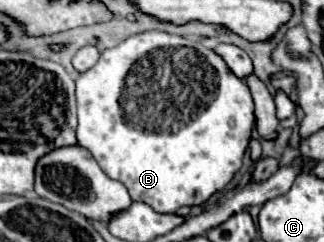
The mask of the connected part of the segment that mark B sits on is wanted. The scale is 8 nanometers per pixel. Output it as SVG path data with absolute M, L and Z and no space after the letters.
M159 30L133 34L127 40L123 40L121 44L117 44L115 48L103 50L99 62L93 68L77 74L75 84L77 84L77 114L79 114L77 142L79 142L81 148L87 148L95 156L97 164L103 168L103 172L109 178L119 180L121 184L127 186L133 200L145 202L157 212L173 214L181 206L197 206L197 204L203 204L205 200L209 200L215 192L223 190L229 184L229 180L235 176L235 172L241 168L243 154L249 146L249 140L251 140L251 134L253 134L253 128L255 128L253 98L251 98L251 92L249 92L247 84L243 80L239 80L227 68L227 64L213 50L205 48L203 44L193 42L189 38L183 38L183 36L173 36L173 34L167 34L167 32L159 32Z

